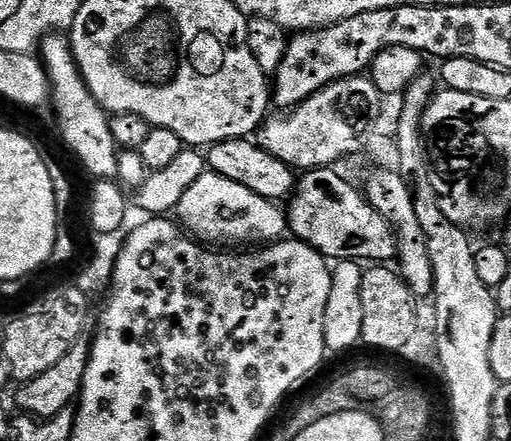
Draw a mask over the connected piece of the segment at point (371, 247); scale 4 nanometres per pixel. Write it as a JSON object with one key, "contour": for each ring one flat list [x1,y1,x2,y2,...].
{"contour":[[333,167,312,168,301,173,289,197,289,231,305,244,310,244,327,261,357,260,386,262,395,255,392,229,387,220,370,205]]}

